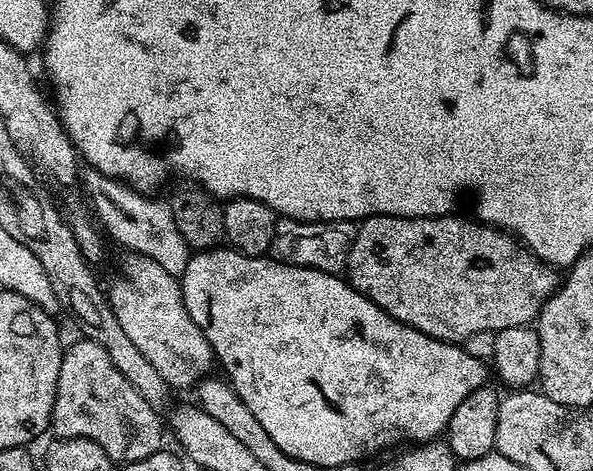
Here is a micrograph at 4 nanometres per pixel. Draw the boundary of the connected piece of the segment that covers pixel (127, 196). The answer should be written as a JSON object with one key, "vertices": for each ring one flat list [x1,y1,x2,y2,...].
{"vertices":[[89,168,81,171,80,182,81,185,86,185,86,190,90,193,90,202,94,205,93,213,101,227,108,234,110,232,111,239,114,237,120,245,127,246,127,251,156,260,156,264,160,264,160,268,164,268,164,272,169,274,180,276,184,268,188,268,192,251,180,236,176,220,172,220,172,212,163,199,161,202,160,199,154,198,158,196,133,190,120,178,109,178,100,171]]}

